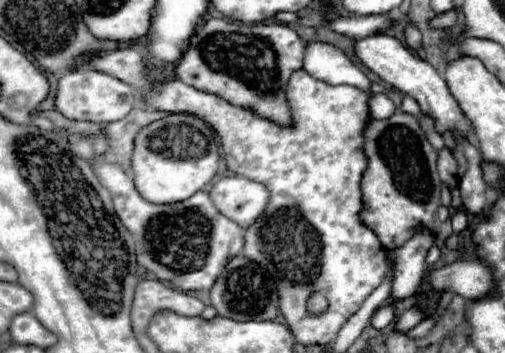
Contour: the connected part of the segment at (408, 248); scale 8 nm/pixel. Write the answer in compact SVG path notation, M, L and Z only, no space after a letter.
M423 228L401 248L391 252L395 258L395 278L391 296L395 300L413 296L419 290L425 276L425 256L435 244L435 240L437 232L433 228Z

